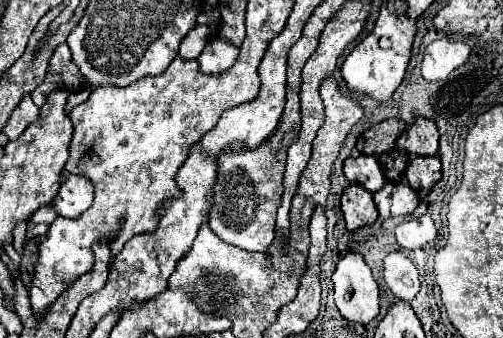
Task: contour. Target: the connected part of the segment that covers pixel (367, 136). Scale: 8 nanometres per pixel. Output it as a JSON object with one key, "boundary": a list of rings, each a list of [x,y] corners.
{"boundary":[[[387,119],[381,121],[377,125],[373,125],[371,129],[367,129],[359,141],[357,141],[357,149],[365,155],[375,155],[375,153],[385,153],[389,149],[393,149],[397,137],[407,129],[407,123],[403,119]]]}

